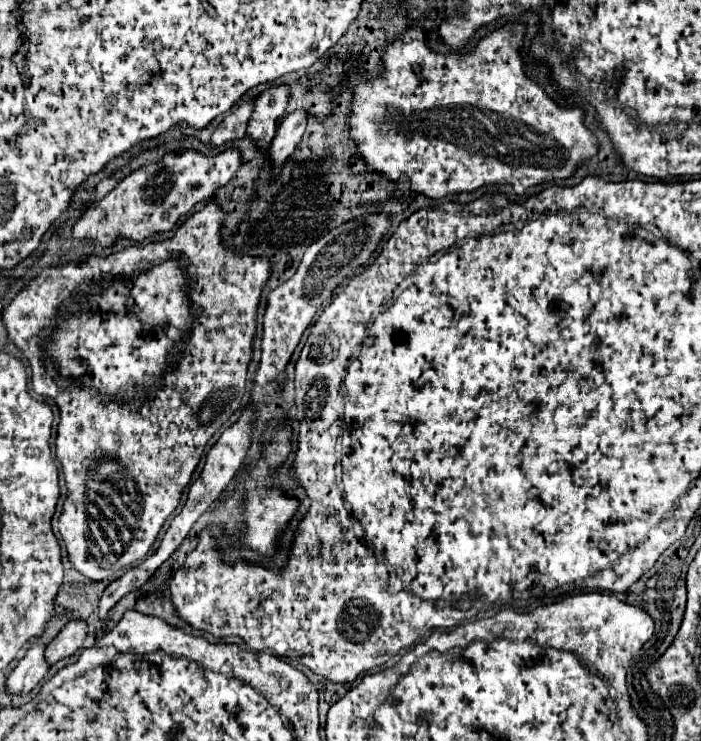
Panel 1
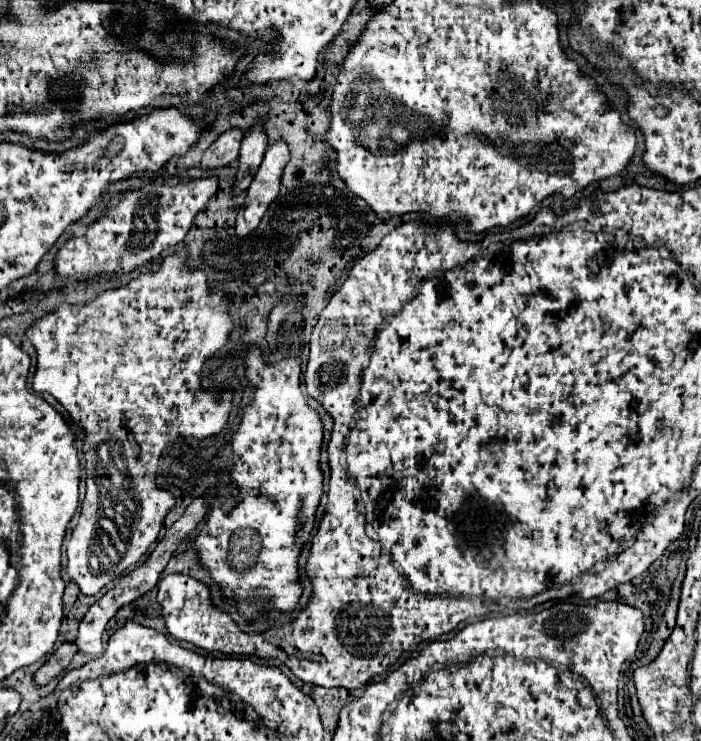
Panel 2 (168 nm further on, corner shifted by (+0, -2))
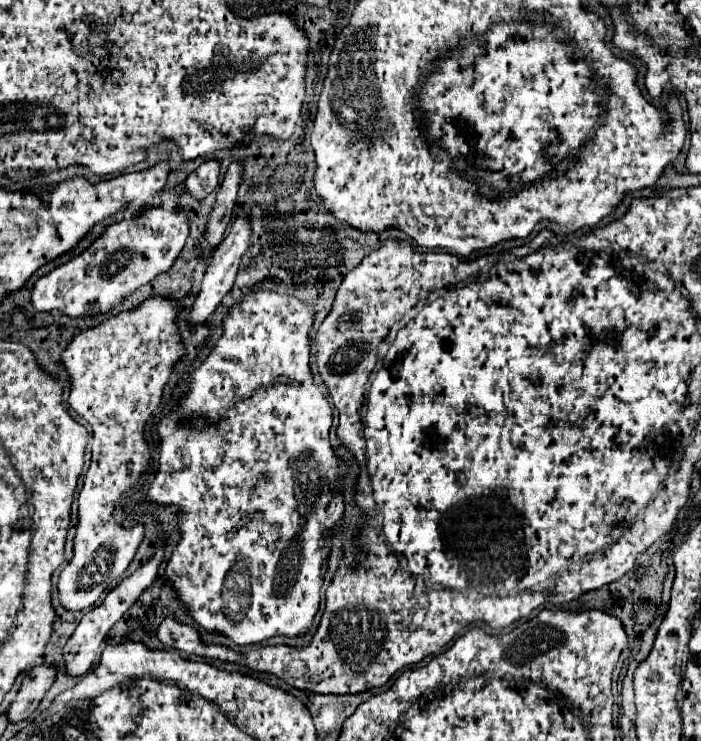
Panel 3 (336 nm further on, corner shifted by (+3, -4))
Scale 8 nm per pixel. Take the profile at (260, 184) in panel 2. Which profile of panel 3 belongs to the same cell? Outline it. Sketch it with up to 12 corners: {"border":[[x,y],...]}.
{"border":[[249,219],[233,223],[215,249],[191,325],[203,325],[231,291],[249,247]]}

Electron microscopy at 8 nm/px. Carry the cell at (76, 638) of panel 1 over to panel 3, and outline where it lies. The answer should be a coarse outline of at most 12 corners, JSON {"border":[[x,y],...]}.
{"border":[[33,667],[7,711],[9,723],[29,719],[53,685],[55,667]]}

